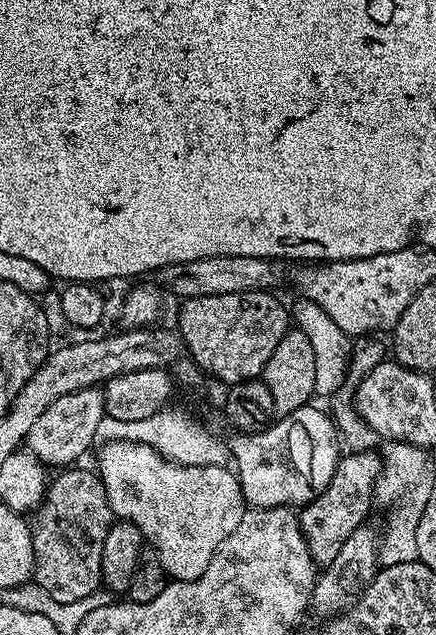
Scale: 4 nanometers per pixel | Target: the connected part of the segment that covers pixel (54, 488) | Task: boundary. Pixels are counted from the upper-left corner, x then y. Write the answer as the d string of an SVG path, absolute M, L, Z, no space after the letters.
M82 465L59 470L55 474L58 476L49 480L46 497L32 515L32 579L57 601L83 600L103 586L104 536L110 528L112 516L102 480L93 470L90 471L85 471Z

